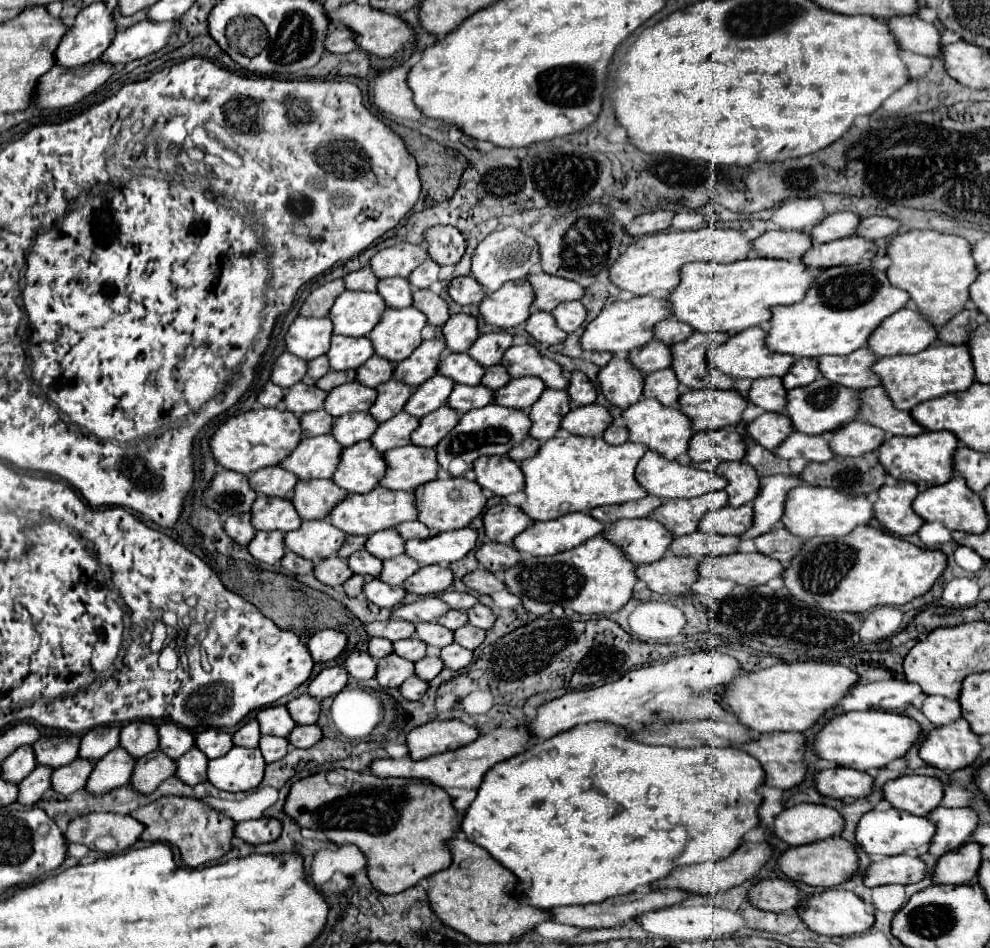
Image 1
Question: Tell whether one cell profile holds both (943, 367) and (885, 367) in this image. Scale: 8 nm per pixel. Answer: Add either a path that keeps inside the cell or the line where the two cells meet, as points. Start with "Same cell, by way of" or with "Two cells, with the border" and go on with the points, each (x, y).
Same cell, by way of (927, 369), (914, 364)

